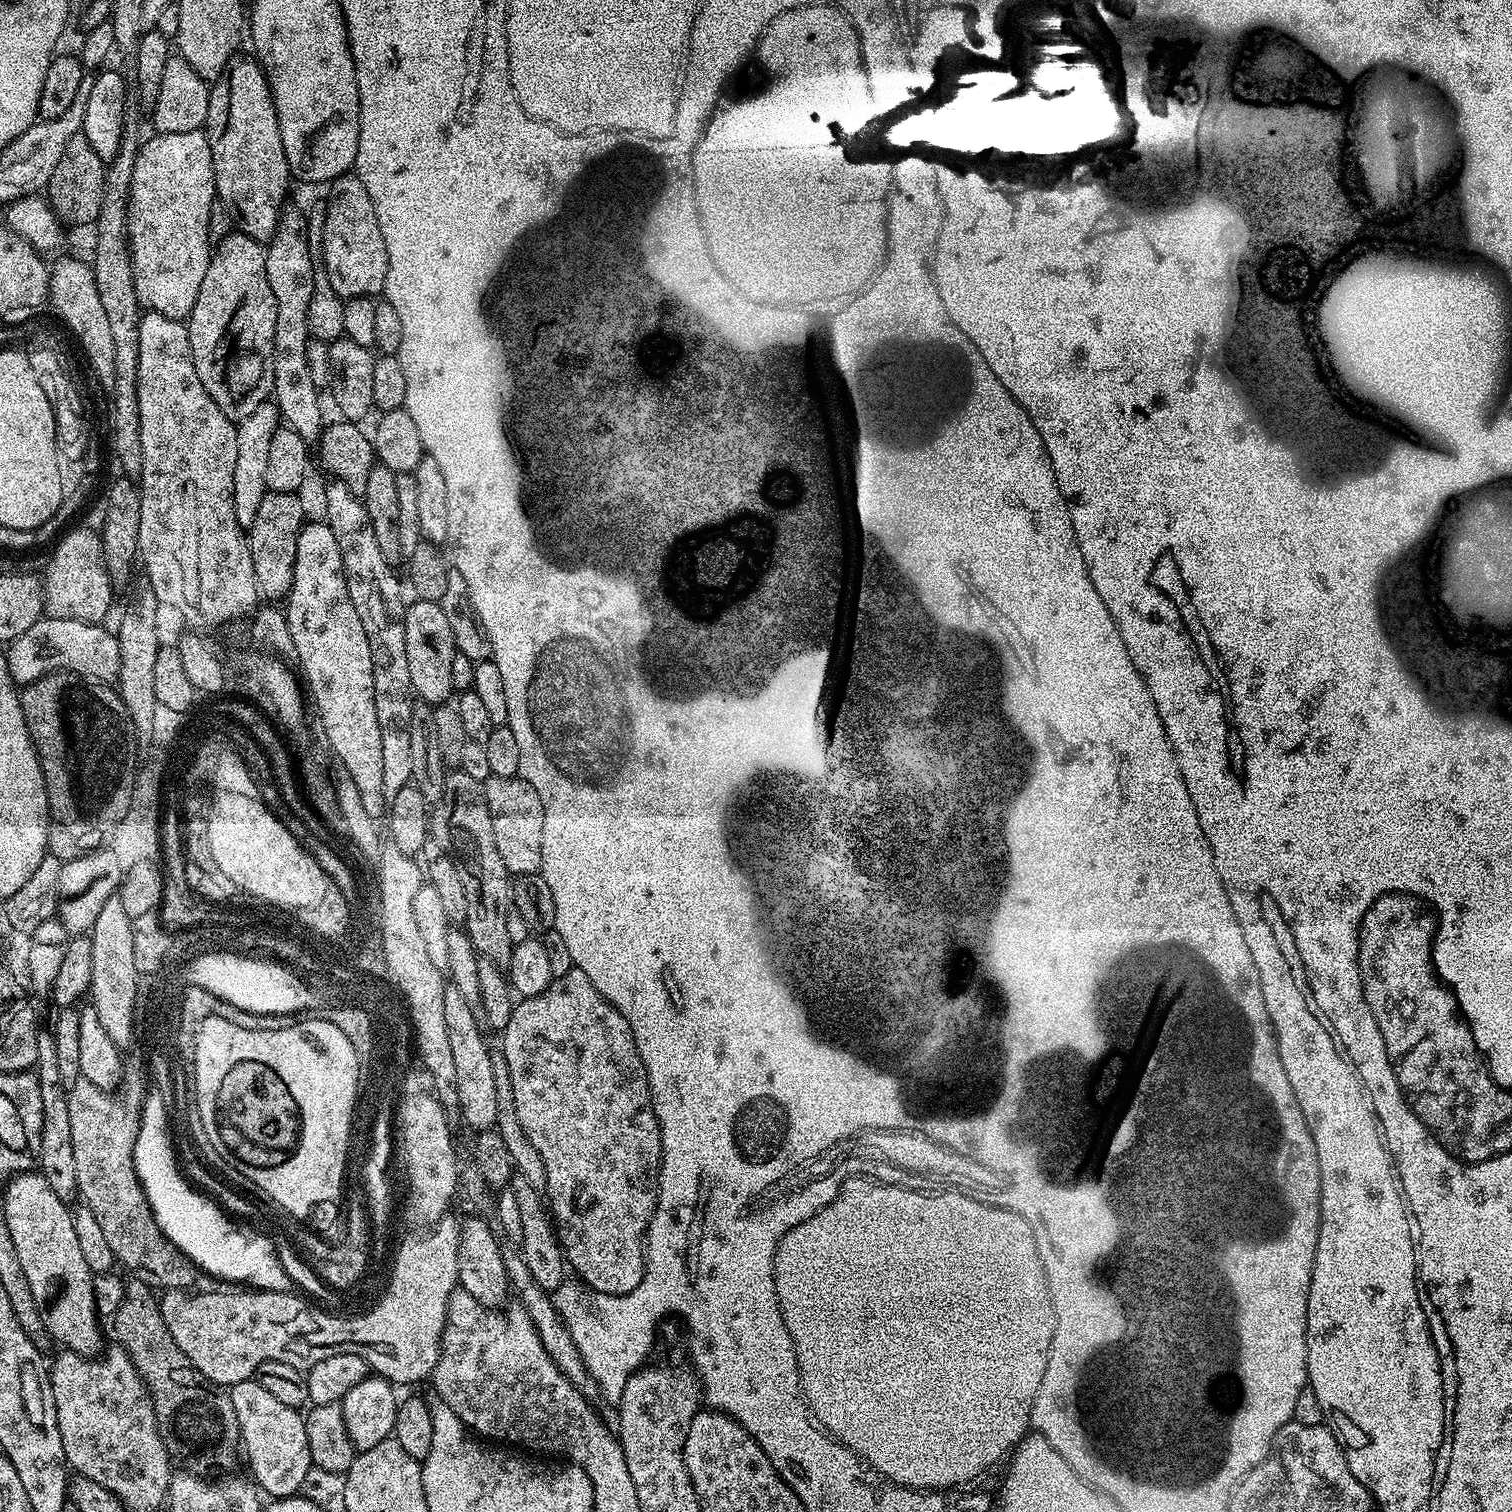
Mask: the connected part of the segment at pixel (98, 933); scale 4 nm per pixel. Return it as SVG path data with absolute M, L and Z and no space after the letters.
M114 895L106 902L106 906L102 906L102 911L98 913L90 933L94 950L90 1006L98 1014L98 1022L102 1022L106 1034L110 1034L116 1047L121 1050L127 1049L134 1040L132 1027L135 1012L136 968L132 922L122 907L119 895Z

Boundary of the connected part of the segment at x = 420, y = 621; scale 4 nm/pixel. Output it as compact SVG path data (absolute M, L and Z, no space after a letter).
M413 599L413 604L402 612L406 634L406 666L410 670L411 695L417 701L435 706L449 703L454 689L450 682L450 662L458 655L446 614L434 600Z

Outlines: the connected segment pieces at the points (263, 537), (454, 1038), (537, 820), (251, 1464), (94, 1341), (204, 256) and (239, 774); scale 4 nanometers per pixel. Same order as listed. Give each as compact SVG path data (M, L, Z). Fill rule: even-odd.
M265 492L258 514L254 514L254 522L246 529L250 558L254 562L256 591L268 602L283 601L292 588L296 535L306 523L304 504L300 498L295 492Z
M451 982L444 985L442 1003L450 1051L454 1053L458 1113L460 1112L461 1118L476 1132L495 1129L498 1097L494 1087L494 1070L490 1063L490 1045L484 1041L485 1029L482 1027L481 1017L477 1009L472 1008L470 1002L466 1002L466 997L458 991L458 986L454 986Z
M491 775L482 784L484 789L484 801L490 814L490 826L494 832L494 846L498 848L498 858L506 866L506 870L513 877L531 876L540 871L540 858L542 856L542 802L538 794L519 775L510 778Z
M255 1378L231 1385L227 1393L230 1402L234 1402L234 1414L238 1414L242 1452L248 1455L247 1471L257 1489L268 1498L297 1495L302 1482L306 1482L306 1474L314 1467L306 1442L304 1416L273 1398L263 1386L258 1386Z
M36 1170L15 1176L3 1189L2 1196L6 1226L10 1226L10 1238L14 1238L22 1271L26 1273L26 1282L30 1282L30 1294L34 1294L44 1332L52 1335L61 1349L99 1353L105 1343L100 1333L102 1317L96 1310L94 1273L86 1266L86 1258L78 1246L78 1234L74 1234L73 1209L54 1194L50 1182Z
M190 130L186 134L161 132L152 134L149 140L145 139L141 143L134 162L132 193L128 199L134 290L140 300L141 309L157 312L166 318L187 321L194 310L198 290L202 290L202 278L206 278L210 255L210 206L217 198L214 162L210 154L207 131Z
M221 755L210 774L211 784L208 812L210 853L227 880L234 882L241 893L254 891L259 896L268 896L268 901L276 904L316 904L329 899L324 888L326 874L322 866L318 866L318 862L297 842L294 834L290 834L284 823L264 805L263 798L258 794L258 786L254 786L254 778L250 778L248 767L239 755Z

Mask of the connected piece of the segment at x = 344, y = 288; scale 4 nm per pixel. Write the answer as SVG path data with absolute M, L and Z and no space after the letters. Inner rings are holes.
M345 174L331 181L328 190L322 254L330 286L334 286L343 301L359 296L379 297L384 291L388 255L386 238L382 238L382 230L374 214L374 202L370 202L366 186L362 186L362 182L354 174Z

